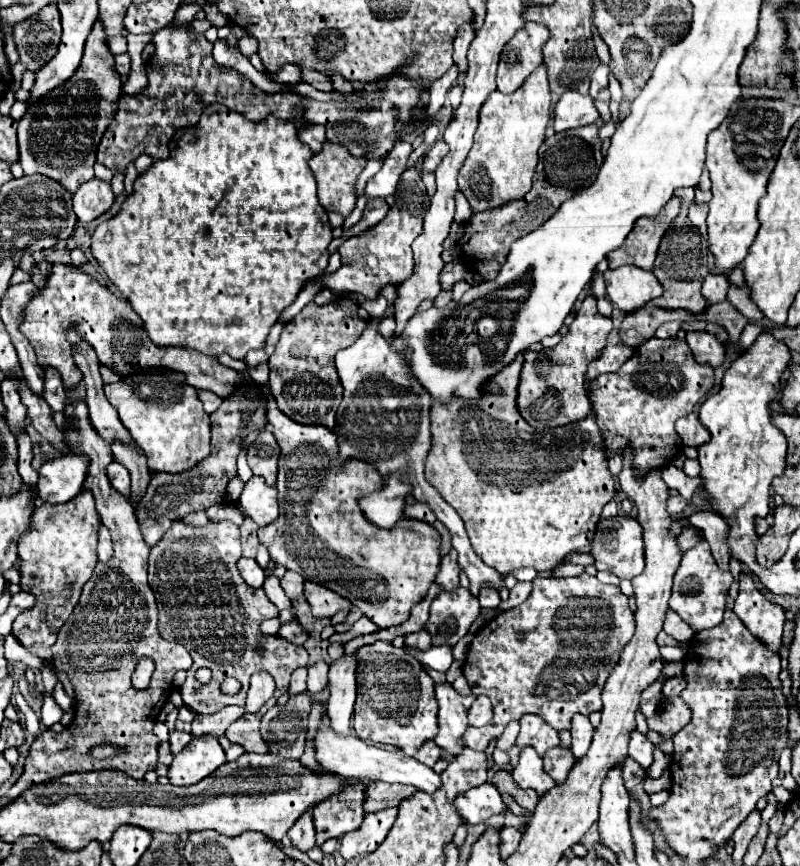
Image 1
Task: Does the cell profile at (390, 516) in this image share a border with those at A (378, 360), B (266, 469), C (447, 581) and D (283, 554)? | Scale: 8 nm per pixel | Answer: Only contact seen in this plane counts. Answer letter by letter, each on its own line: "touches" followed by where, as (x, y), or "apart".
A: touches (396, 471)
B: apart
C: apart
D: touches (366, 517)

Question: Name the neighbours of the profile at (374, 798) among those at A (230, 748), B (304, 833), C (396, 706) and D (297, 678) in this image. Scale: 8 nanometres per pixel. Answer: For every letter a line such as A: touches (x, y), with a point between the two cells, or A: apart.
A: apart
B: apart
C: apart
D: apart

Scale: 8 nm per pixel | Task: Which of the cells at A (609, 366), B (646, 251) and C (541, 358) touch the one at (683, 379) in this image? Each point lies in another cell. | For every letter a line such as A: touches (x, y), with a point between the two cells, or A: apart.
A: touches (611, 372)
B: apart
C: touches (589, 402)

